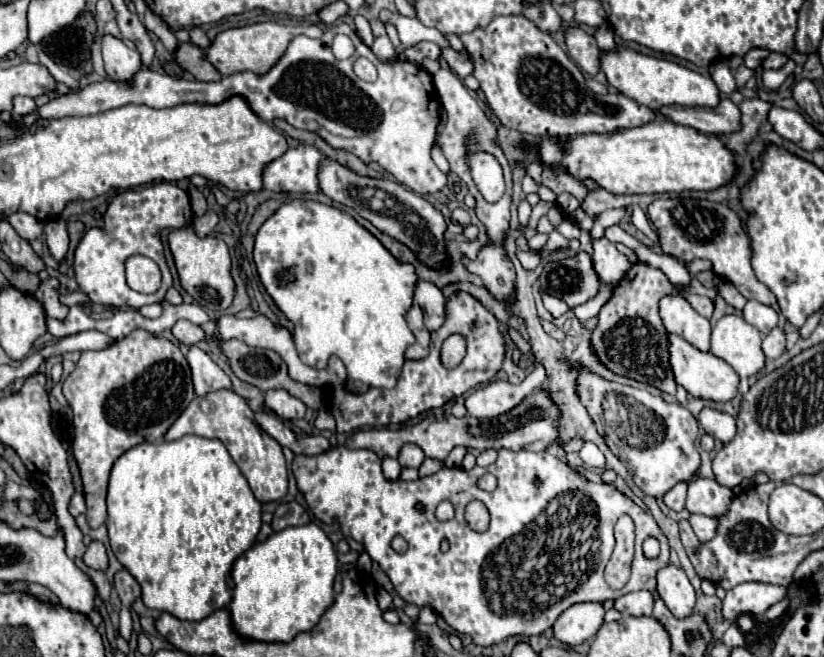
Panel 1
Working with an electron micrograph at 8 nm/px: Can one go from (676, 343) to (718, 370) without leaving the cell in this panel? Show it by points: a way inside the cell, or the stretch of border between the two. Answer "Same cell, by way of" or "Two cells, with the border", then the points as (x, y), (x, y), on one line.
Same cell, by way of (697, 357)

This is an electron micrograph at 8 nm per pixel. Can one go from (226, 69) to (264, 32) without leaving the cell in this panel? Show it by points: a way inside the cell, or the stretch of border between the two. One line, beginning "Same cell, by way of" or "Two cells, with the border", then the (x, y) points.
Same cell, by way of (235, 58)

